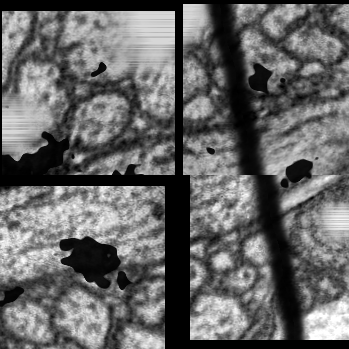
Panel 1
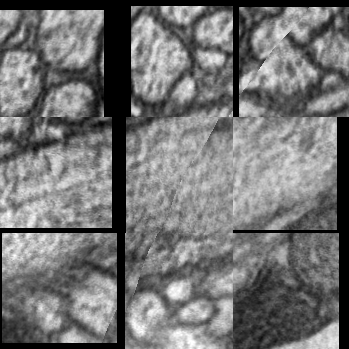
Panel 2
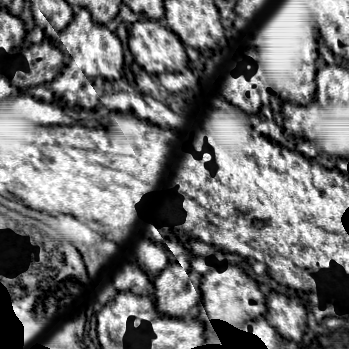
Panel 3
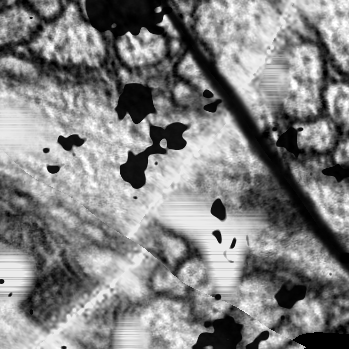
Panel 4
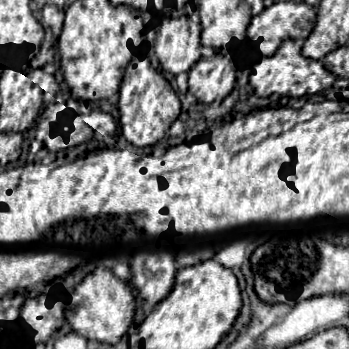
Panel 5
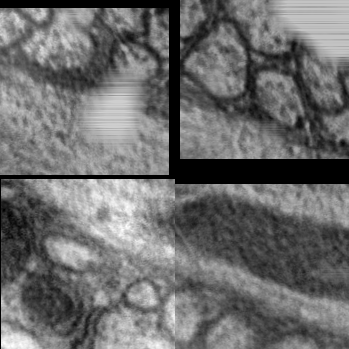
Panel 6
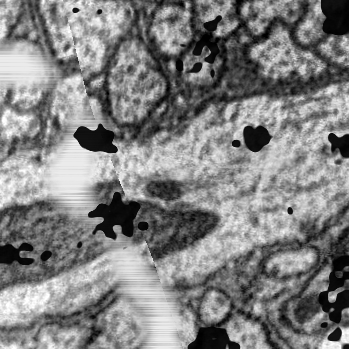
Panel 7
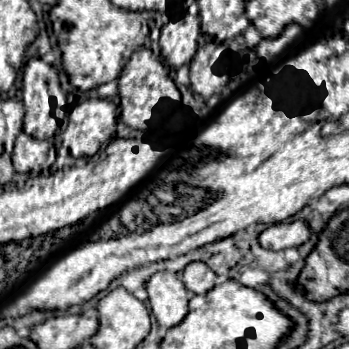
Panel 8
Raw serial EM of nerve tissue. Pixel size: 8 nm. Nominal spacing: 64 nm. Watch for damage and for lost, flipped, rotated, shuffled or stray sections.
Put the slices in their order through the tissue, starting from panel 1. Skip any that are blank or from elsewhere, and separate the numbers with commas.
1, 2, 3, 4, 5, 6, 7, 8

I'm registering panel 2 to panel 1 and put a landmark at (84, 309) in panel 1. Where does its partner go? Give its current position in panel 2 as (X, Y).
(92, 290)

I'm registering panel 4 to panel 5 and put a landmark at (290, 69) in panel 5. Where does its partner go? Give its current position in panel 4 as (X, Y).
(69, 33)

